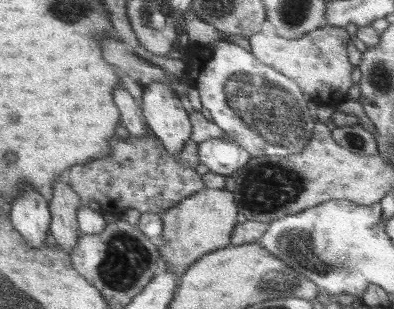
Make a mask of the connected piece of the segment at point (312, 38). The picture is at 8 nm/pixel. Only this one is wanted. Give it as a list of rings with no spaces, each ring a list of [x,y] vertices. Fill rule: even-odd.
[[[323,25],[323,27],[307,32],[297,39],[287,39],[281,36],[266,36],[255,33],[249,37],[251,53],[259,61],[266,62],[273,69],[290,77],[302,86],[303,93],[309,94],[318,102],[339,105],[349,98],[347,92],[351,89],[351,64],[347,57],[347,45],[351,41],[352,31],[347,27]]]

